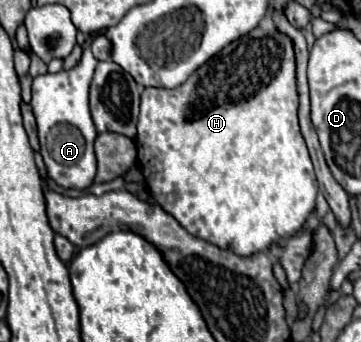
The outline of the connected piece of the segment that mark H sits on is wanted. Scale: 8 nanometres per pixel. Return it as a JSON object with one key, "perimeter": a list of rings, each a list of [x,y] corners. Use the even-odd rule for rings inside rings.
{"perimeter":[[[266,18],[258,28],[254,28],[250,34],[230,42],[226,48],[220,50],[220,56],[216,54],[206,64],[202,64],[184,84],[176,88],[146,88],[140,94],[140,118],[136,126],[136,148],[138,148],[138,164],[144,174],[144,182],[150,188],[152,198],[168,212],[172,214],[184,230],[188,230],[196,238],[204,238],[210,244],[216,244],[220,248],[232,250],[240,256],[252,256],[256,252],[268,252],[274,242],[280,238],[292,238],[302,230],[302,224],[306,218],[314,212],[316,206],[316,194],[318,194],[318,182],[314,176],[314,168],[308,156],[308,148],[304,146],[304,138],[300,138],[300,126],[298,126],[298,94],[296,94],[296,62],[294,62],[294,50],[292,42],[288,42],[286,34],[280,34],[272,22]]]}

